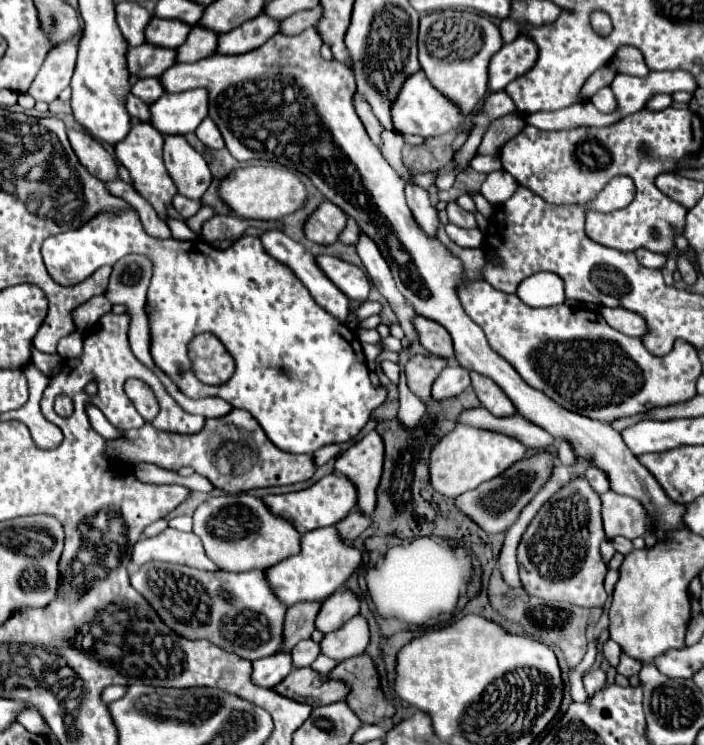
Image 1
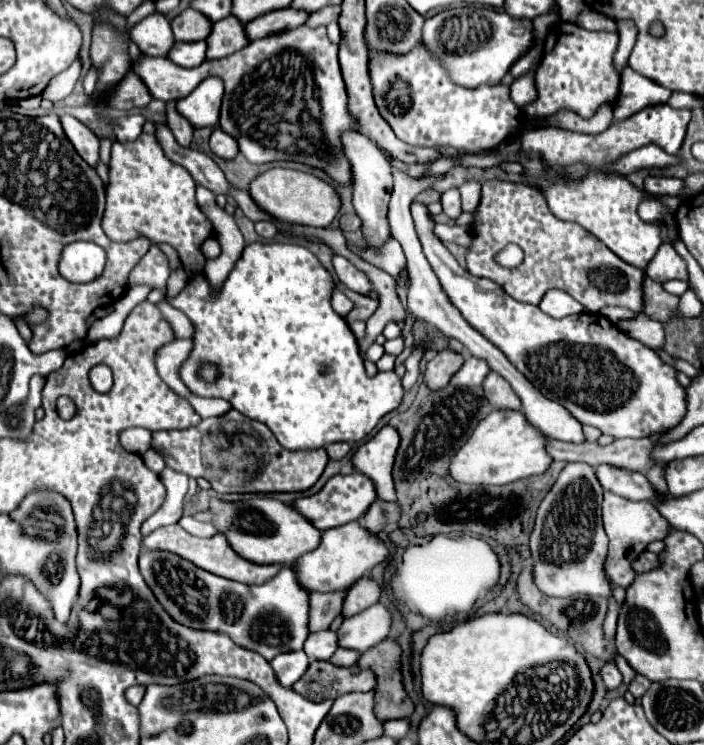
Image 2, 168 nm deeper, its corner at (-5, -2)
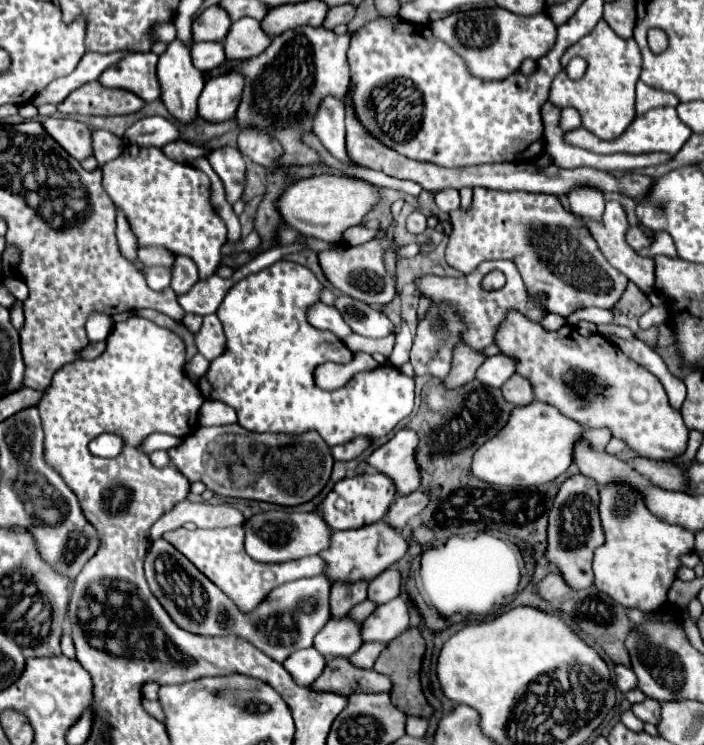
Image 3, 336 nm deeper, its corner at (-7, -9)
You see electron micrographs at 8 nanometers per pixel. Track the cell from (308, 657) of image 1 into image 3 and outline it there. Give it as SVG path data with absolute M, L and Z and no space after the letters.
M348 617L330 619L314 637L314 645L326 659L350 657L362 645L360 623L354 623Z

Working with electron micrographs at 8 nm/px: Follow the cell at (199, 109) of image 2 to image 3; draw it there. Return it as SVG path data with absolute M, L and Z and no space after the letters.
M238 73L218 75L206 81L198 99L198 115L208 123L222 123L234 117L240 103L244 79Z

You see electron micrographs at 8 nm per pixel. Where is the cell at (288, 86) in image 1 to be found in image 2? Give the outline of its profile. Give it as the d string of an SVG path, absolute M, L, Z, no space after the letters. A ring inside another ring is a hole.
M298 26L294 30L272 34L262 40L250 42L246 48L226 58L206 60L196 68L182 68L168 58L154 58L142 54L138 60L132 60L130 70L142 78L152 98L164 102L180 100L188 96L208 76L220 76L226 84L224 104L228 106L228 116L220 118L222 122L220 128L238 140L240 152L252 164L294 160L314 168L322 168L340 186L350 186L350 164L346 164L346 156L342 156L340 134L344 130L354 130L354 124L350 124L350 112L346 112L346 88L342 84L342 74L338 66L338 44L332 44L328 40L324 26L320 28ZM306 62L308 62L308 94L306 94Z

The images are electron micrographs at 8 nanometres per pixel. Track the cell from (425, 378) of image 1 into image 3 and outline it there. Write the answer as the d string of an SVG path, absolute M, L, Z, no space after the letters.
M458 345L452 355L452 371L448 373L448 377L442 379L442 385L446 389L456 389L466 385L468 381L474 379L474 373L482 365L482 361L484 355L480 351L474 351L468 345Z

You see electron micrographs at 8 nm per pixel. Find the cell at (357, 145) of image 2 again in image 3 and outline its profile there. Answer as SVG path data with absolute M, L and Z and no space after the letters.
M332 97L324 99L316 119L314 119L314 135L322 141L322 145L346 167L358 167L348 159L346 151L346 129L344 129L344 105Z

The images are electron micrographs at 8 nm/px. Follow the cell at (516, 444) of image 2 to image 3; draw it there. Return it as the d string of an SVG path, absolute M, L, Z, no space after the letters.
M532 401L524 407L514 407L508 423L472 457L472 475L486 483L508 487L530 487L554 481L572 463L572 447L582 439L582 425L564 417L556 407L542 401Z

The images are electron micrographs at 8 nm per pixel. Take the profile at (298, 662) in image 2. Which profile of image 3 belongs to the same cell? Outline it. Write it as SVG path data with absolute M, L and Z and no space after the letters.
M310 647L310 649L296 651L282 665L286 671L290 671L290 675L292 675L292 679L296 679L296 683L300 683L302 687L308 687L322 673L326 659L314 647Z

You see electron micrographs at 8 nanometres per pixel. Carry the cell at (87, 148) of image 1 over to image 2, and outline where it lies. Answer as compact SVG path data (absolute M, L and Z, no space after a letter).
M60 116L60 122L62 122L62 128L68 136L68 140L72 142L72 146L78 150L78 154L90 164L90 166L96 166L98 162L98 148L100 148L100 140L98 136L88 130L80 120L76 120L74 116Z

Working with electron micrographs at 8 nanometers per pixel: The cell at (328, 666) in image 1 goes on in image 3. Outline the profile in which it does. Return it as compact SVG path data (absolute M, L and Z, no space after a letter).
M364 643L360 647L360 651L356 651L356 655L350 655L348 661L354 663L360 669L372 669L376 657L380 655L380 651L386 647L386 643Z

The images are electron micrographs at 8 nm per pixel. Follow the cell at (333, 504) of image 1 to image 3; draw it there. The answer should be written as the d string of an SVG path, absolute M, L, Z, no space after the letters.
M374 473L374 475L356 475L350 479L338 481L332 491L326 495L326 499L318 505L318 513L326 521L326 525L332 531L342 531L342 529L358 529L364 525L372 525L384 517L388 511L392 499L396 497L396 489L392 481L386 475Z

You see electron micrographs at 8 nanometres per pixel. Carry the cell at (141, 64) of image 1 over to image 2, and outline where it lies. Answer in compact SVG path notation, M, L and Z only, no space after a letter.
M176 42L168 56L180 66L200 66L206 60L206 42Z

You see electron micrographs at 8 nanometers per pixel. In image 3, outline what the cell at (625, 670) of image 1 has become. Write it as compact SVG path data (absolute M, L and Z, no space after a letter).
M648 697L642 703L634 703L632 705L632 711L634 711L634 715L638 719L648 721L652 725L656 725L658 719L660 719L660 705L654 699L648 699Z

